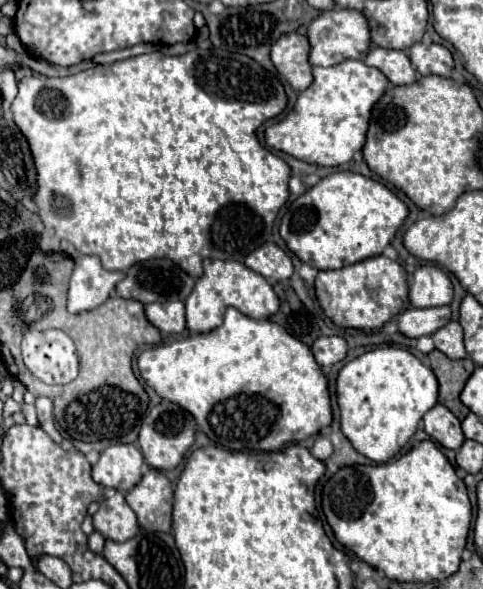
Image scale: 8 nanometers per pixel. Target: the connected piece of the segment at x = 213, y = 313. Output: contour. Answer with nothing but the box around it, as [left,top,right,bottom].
[185,259,279,333]

